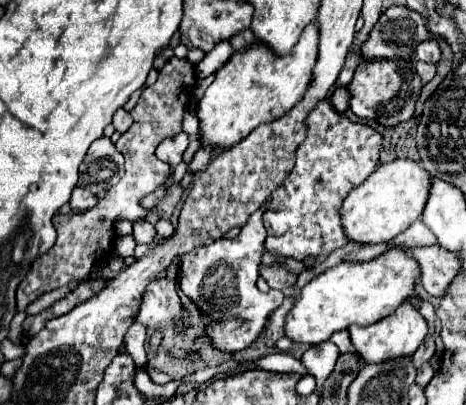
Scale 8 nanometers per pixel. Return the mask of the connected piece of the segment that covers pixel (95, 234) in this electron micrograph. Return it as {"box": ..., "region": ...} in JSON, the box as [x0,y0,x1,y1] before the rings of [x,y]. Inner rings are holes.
{"box":[17,58,197,312],"region":[[[171,58],[163,66],[163,70],[159,72],[157,82],[153,86],[145,88],[137,106],[131,110],[131,116],[133,116],[131,128],[125,134],[121,134],[121,138],[115,144],[117,150],[125,156],[123,178],[119,180],[119,184],[109,188],[105,198],[95,208],[91,208],[87,212],[55,214],[53,226],[57,230],[57,242],[47,254],[39,256],[33,262],[31,270],[27,272],[23,282],[19,284],[19,288],[17,288],[17,310],[19,312],[25,312],[25,308],[33,300],[37,300],[41,294],[57,290],[57,288],[65,286],[67,282],[87,278],[93,264],[111,254],[113,238],[115,238],[113,222],[117,218],[127,218],[127,220],[135,222],[139,218],[147,218],[151,214],[151,210],[141,208],[139,200],[143,196],[147,196],[149,192],[157,190],[159,186],[165,186],[167,178],[171,176],[171,166],[167,166],[165,162],[159,162],[159,158],[155,158],[155,146],[163,138],[169,138],[169,136],[175,136],[181,132],[185,104],[189,102],[189,94],[195,86],[195,80],[197,80],[195,66],[191,62]]]}

